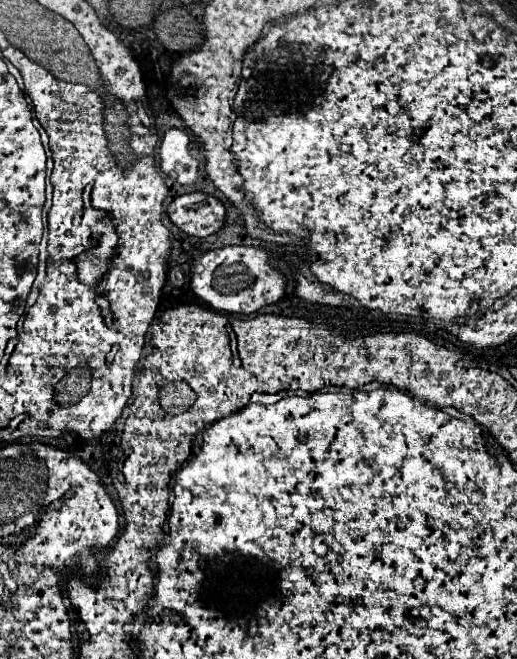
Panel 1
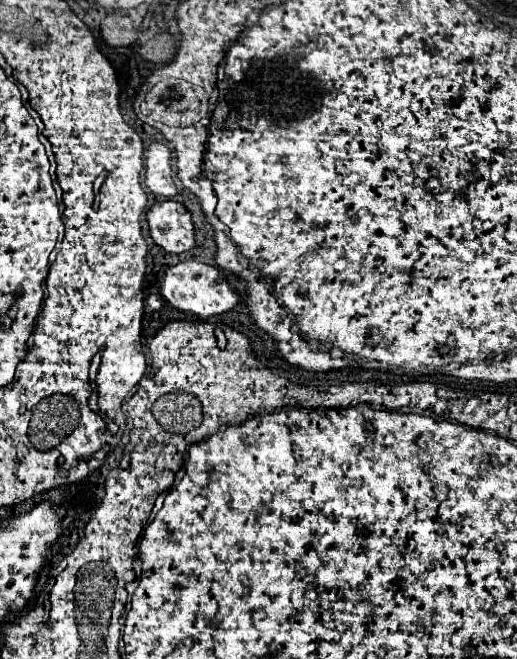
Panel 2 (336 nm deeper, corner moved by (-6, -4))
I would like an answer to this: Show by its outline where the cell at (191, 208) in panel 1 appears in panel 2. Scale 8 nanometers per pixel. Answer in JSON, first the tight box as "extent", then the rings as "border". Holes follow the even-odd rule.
{"extent":[147,201,195,253],"border":[[[159,201],[147,211],[149,235],[153,241],[169,251],[183,253],[195,247],[191,213],[177,201]]]}

